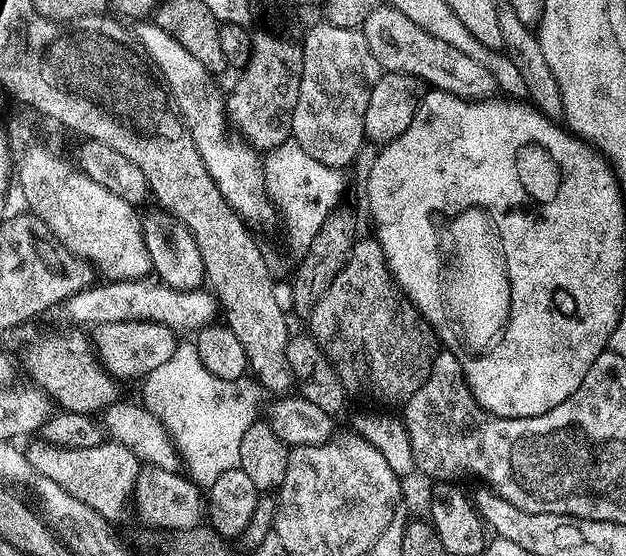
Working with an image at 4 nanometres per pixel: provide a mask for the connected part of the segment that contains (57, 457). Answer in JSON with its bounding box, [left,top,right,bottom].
[26,439,142,519]

